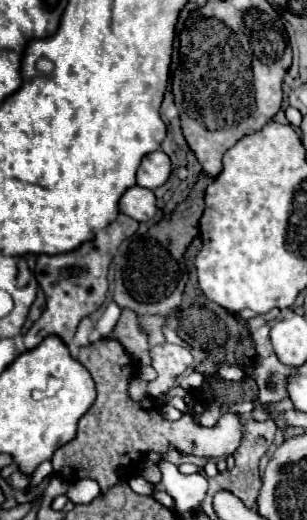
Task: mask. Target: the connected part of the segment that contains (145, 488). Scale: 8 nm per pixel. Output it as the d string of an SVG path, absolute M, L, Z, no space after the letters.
M131 476L131 478L127 480L127 484L129 484L131 490L137 492L137 494L151 494L151 492L153 492L153 484L149 484L143 476Z

